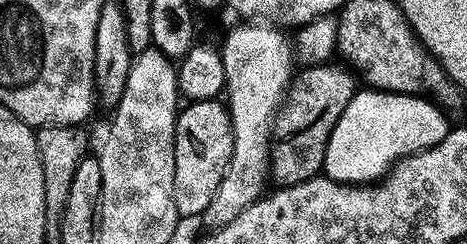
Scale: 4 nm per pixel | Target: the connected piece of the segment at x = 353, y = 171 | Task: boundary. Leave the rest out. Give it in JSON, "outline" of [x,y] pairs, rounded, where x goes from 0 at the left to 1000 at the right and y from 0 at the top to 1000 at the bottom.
{"outline":[[[794,357],[764,373],[741,422],[741,455],[724,488],[698,586],[692,721],[730,750],[803,750],[829,713],[833,689],[861,643],[901,627],[929,602],[959,545],[964,500],[951,484],[953,451],[914,393],[874,393],[865,381],[827,381]]]}

